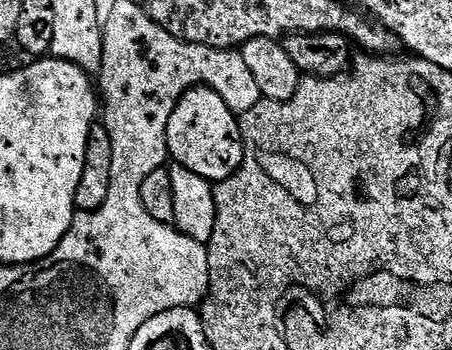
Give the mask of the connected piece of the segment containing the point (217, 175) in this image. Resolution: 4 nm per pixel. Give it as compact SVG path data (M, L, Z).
M205 87L189 89L174 108L172 119L168 119L166 148L177 164L204 180L217 183L228 179L244 159L239 114L233 113L216 91Z

